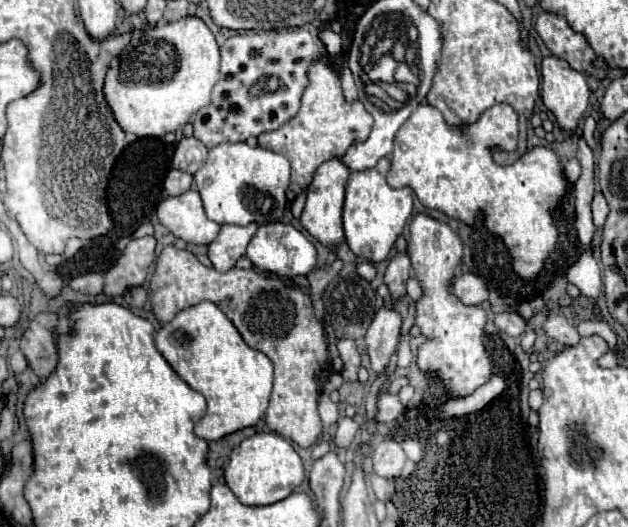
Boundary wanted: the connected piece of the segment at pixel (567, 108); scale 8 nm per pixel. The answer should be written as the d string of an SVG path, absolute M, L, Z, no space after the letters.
M548 56L542 60L542 100L554 114L560 130L574 132L588 106L590 90L584 74L572 70L566 60Z

